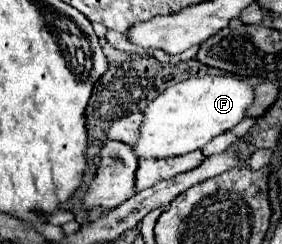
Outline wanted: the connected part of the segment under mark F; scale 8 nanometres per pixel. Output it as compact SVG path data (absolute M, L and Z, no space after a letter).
M203 76L169 86L143 110L143 122L137 142L131 144L135 156L143 158L173 158L193 150L201 150L211 138L233 128L253 102L253 88L243 80L229 76Z

